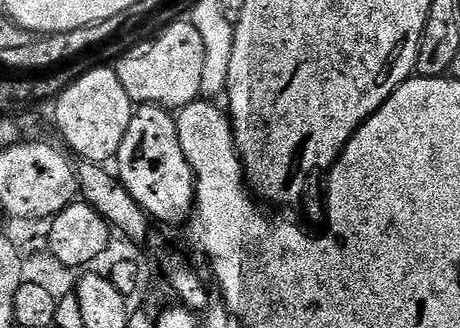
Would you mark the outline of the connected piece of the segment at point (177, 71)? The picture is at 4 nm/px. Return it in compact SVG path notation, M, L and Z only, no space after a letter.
M189 20L175 22L167 26L156 38L127 50L119 58L119 63L114 63L115 75L121 80L125 92L129 92L132 103L145 106L164 106L167 110L178 112L190 102L196 101L201 95L201 67L205 64L205 43L197 28Z

